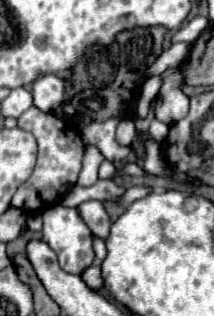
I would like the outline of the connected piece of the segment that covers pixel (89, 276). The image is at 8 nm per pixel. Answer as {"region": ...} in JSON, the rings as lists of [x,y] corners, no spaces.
{"region":[[[90,266],[81,274],[81,278],[93,290],[97,291],[103,286],[100,266]]]}

